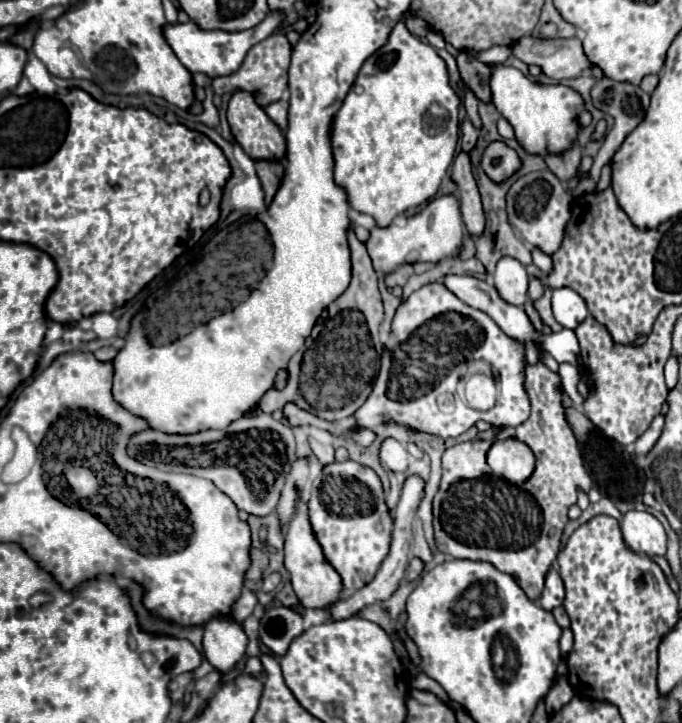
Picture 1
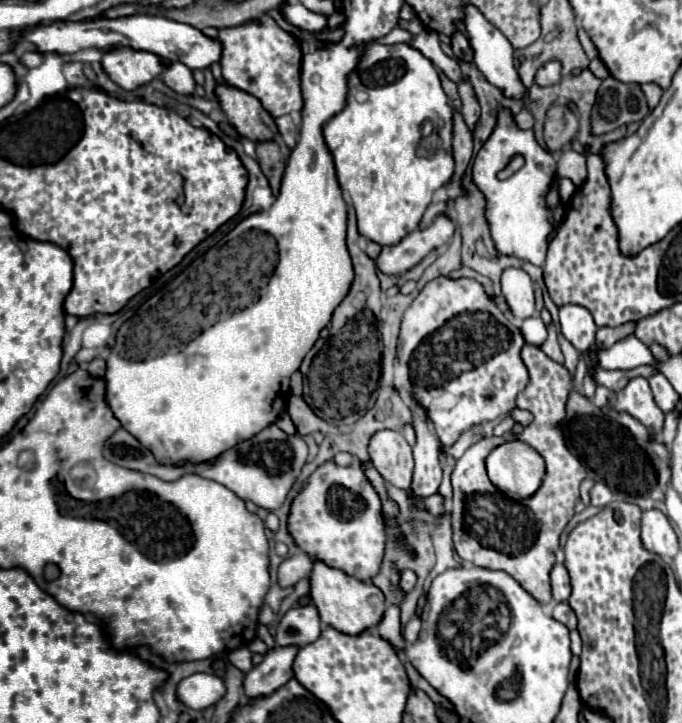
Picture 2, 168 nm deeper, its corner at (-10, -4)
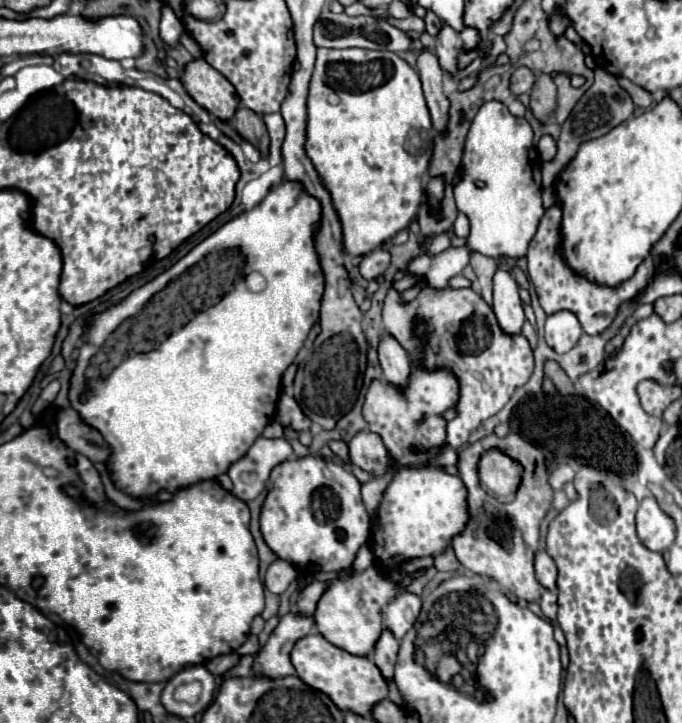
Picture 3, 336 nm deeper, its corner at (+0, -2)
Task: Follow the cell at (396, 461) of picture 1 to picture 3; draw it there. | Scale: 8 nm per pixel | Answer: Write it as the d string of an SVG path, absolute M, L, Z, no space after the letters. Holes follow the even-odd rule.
M370 431L356 433L348 441L348 451L350 451L350 461L368 471L372 477L384 475L388 471L388 451L384 451L384 443L380 443L378 435L372 435Z

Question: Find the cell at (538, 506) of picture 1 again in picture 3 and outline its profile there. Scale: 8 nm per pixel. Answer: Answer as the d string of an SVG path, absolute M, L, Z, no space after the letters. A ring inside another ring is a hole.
M490 433L488 437L460 449L458 471L464 479L464 485L468 487L470 505L470 521L466 525L466 531L452 539L452 549L458 561L476 575L494 579L502 589L514 593L524 601L540 601L544 587L534 575L534 553L538 549L540 521L544 519L552 503L552 487L546 481L546 465L542 451L538 451L520 435L510 433L506 439L500 439ZM490 449L498 449L522 465L520 487L516 491L516 499L510 503L498 503L480 485L478 461Z

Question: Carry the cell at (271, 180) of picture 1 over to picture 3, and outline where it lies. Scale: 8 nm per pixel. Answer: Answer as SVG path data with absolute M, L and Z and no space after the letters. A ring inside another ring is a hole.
M238 107L236 115L232 117L232 125L236 127L236 131L244 139L248 139L250 143L254 143L260 149L262 155L268 155L270 139L268 139L266 125L264 125L264 121L262 121L262 117L258 113L254 113L248 107Z

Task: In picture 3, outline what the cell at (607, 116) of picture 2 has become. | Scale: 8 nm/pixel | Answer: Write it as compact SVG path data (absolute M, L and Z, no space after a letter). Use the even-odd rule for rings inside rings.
M598 67L594 85L580 97L580 101L574 105L570 117L562 123L562 133L558 137L558 153L556 153L556 157L552 161L543 162L541 165L542 188L546 189L554 185L553 183L558 178L560 171L575 156L580 143L606 135L610 129L618 127L624 121L628 121L632 115L634 115L634 103L632 103L630 95L618 85L614 75L610 75L608 71Z

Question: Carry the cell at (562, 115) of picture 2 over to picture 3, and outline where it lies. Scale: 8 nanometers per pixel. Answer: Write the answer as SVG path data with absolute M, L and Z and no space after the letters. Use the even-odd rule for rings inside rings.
M538 73L536 83L530 91L530 109L544 123L544 121L548 121L552 107L556 107L556 85L552 83L550 75Z

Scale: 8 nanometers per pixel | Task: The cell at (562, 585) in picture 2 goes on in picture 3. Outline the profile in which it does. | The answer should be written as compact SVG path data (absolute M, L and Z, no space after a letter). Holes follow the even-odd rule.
M538 551L536 559L534 559L534 569L536 569L536 579L550 589L552 593L556 593L556 565L552 561L552 557L546 551Z

